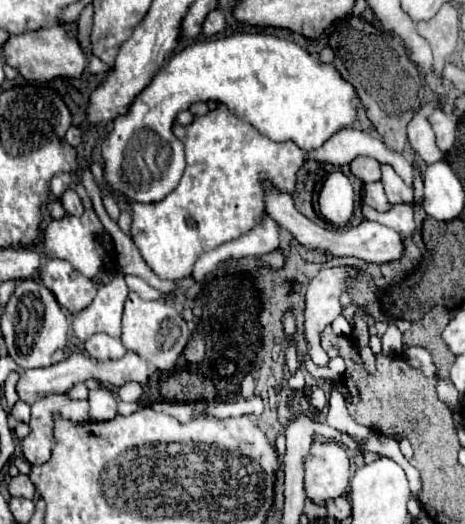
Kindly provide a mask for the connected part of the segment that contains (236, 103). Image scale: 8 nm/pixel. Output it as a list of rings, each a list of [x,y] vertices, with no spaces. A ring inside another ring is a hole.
[[[233,34],[227,38],[195,42],[173,54],[169,62],[155,74],[153,82],[135,98],[125,116],[115,118],[113,130],[103,142],[105,178],[109,192],[118,193],[127,203],[151,203],[165,198],[183,174],[185,154],[183,144],[173,136],[171,128],[175,116],[187,110],[195,102],[223,102],[231,112],[237,112],[241,120],[247,120],[253,128],[265,130],[265,136],[273,142],[293,140],[303,150],[317,150],[337,130],[347,128],[357,118],[357,90],[353,84],[343,80],[333,64],[319,62],[317,56],[301,48],[299,44],[277,38],[271,34]],[[151,128],[163,140],[169,142],[172,156],[163,177],[147,187],[147,194],[141,190],[131,194],[129,182],[125,182],[123,152],[133,132]],[[127,184],[127,188],[123,188]]]

